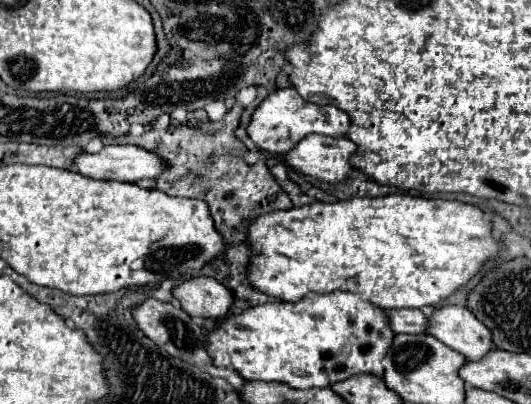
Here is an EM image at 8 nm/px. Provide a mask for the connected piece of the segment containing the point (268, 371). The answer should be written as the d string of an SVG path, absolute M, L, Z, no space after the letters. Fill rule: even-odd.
M336 290L332 294L310 294L300 302L270 302L248 308L242 314L234 314L208 334L208 348L214 366L232 366L246 380L284 382L294 388L324 388L358 374L382 376L392 338L394 332L390 328L390 316L384 308L362 300L360 294Z

